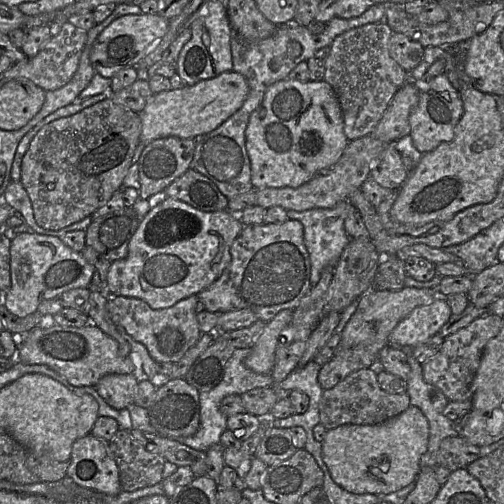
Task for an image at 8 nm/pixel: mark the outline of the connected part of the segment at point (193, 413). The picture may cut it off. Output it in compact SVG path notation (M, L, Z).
M184 378L169 380L158 386L148 411L158 435L171 439L192 436L200 425L199 391Z

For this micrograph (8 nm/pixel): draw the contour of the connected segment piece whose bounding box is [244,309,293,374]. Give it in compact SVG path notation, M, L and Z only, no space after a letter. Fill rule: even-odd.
M293 309L280 311L272 320L266 322L263 332L251 347L250 354L244 360L245 366L257 374L271 374L275 364L275 352L282 332L290 325Z

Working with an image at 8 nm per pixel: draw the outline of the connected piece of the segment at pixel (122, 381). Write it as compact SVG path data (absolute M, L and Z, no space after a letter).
M108 374L95 385L98 395L112 408L122 410L134 403L138 381L134 374Z

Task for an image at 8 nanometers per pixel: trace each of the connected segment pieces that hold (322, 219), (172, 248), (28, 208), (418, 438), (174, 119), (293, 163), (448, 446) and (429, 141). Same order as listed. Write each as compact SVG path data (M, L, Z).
M344 200L333 208L315 208L304 211L287 210L290 220L298 220L304 228L304 243L311 262L310 281L315 285L325 267L335 267L344 248L350 241L344 229L344 221L350 212L350 200Z
M166 197L143 217L125 258L111 263L107 275L111 296L139 298L152 309L164 309L214 283L231 262L231 245L244 224L229 210L205 212Z
M11 180L4 191L4 198L7 204L15 211L19 212L31 229L38 234L55 236L62 239L62 237L68 232L76 230L85 231L92 222L92 217L87 216L81 221L66 226L60 230L47 230L40 227L35 221L31 200L21 181Z
M410 405L401 414L378 424L345 424L327 431L322 441L322 459L333 481L344 490L354 494L384 496L398 491L416 481L420 471L420 459L426 452L429 424L422 411Z
M232 70L194 85L153 94L144 109L138 113L141 119L140 142L146 145L153 140L170 136L186 139L209 133L241 108L248 93L246 78Z
M285 79L270 85L261 104L249 118L245 131L246 149L251 162L253 188L299 187L319 172L329 168L343 154L349 140L344 133L344 118L333 87L325 80Z
M446 437L440 443L437 463L450 471L466 468L467 465L480 458L479 452L479 446L469 443L463 437Z
M442 73L420 84L418 102L410 115L410 135L414 146L421 152L434 150L442 142L454 137L454 129L463 113L463 101L459 89Z

